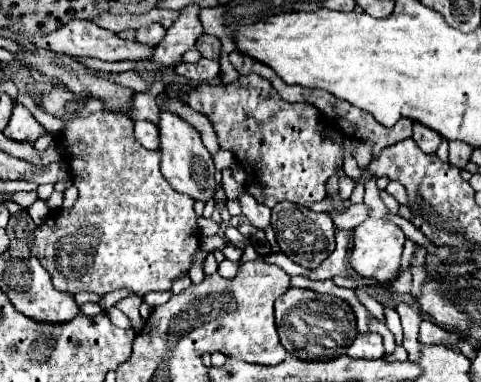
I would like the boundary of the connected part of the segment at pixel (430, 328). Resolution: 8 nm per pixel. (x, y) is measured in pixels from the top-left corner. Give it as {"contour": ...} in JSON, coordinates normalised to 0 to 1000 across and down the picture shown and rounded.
{"contour":[[[881,835],[881,840],[873,846],[869,893],[881,898],[881,903],[915,903],[915,898],[919,898],[919,903],[936,908],[936,903],[952,898],[956,882],[952,882],[948,872],[940,872],[940,866],[927,866],[927,861],[911,856],[902,840],[886,840],[886,835]]]}

